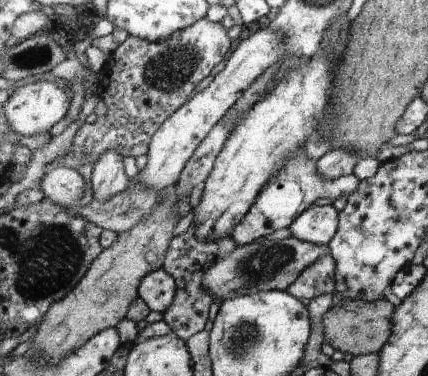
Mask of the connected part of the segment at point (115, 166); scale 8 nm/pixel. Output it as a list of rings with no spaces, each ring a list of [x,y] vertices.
[[[106,149],[94,163],[91,186],[96,201],[106,204],[124,192],[130,183],[125,169],[125,156]]]

